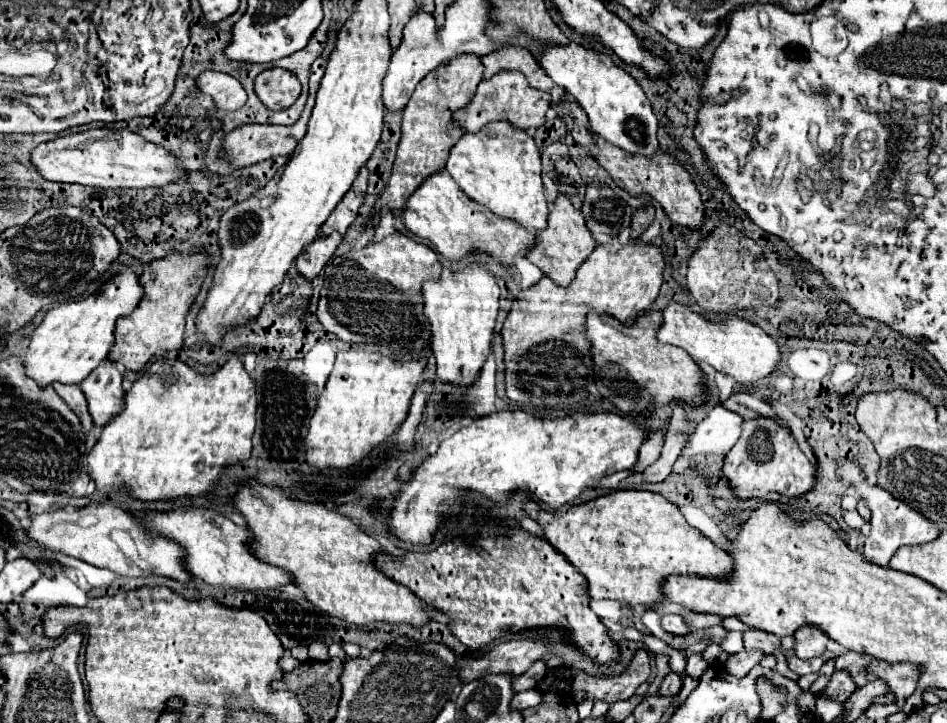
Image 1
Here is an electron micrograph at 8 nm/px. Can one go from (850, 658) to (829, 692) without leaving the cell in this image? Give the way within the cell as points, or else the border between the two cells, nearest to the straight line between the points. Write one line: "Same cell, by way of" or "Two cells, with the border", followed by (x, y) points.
Two cells, with the border (835, 671), (845, 670), (846, 672), (849, 672), (851, 674), (852, 680), (856, 683), (857, 688)

